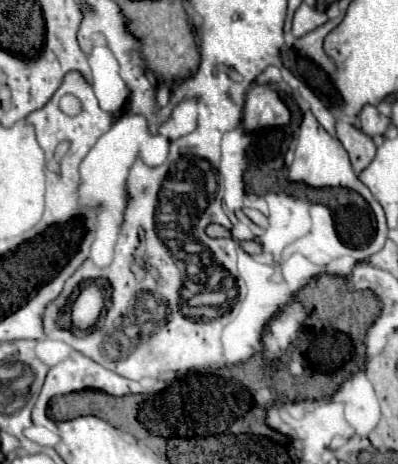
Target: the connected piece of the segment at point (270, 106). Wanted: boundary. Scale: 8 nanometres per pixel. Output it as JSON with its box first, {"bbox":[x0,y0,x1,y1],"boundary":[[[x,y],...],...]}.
{"bbox":[243,83,291,131],"boundary":[[[259,83],[251,87],[245,99],[243,113],[243,125],[247,131],[255,131],[259,127],[269,125],[287,125],[289,119],[291,113],[275,89]]]}

